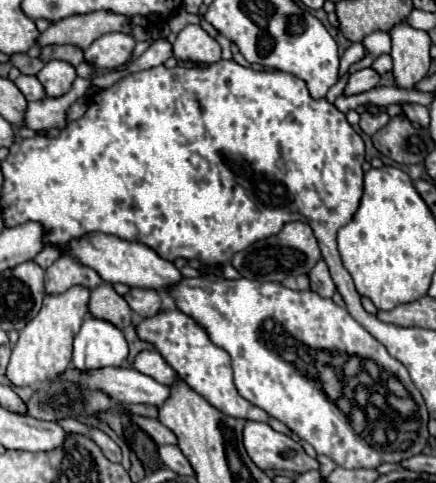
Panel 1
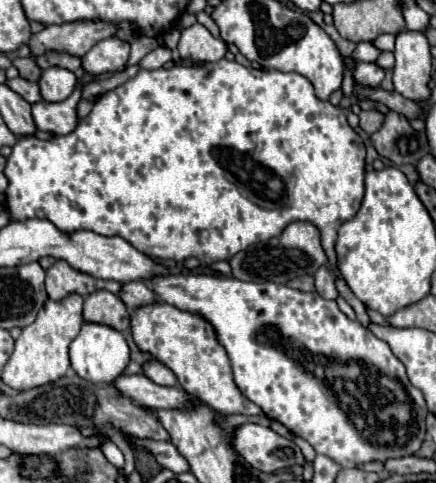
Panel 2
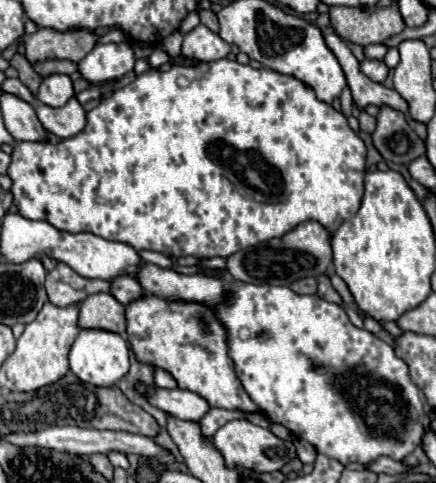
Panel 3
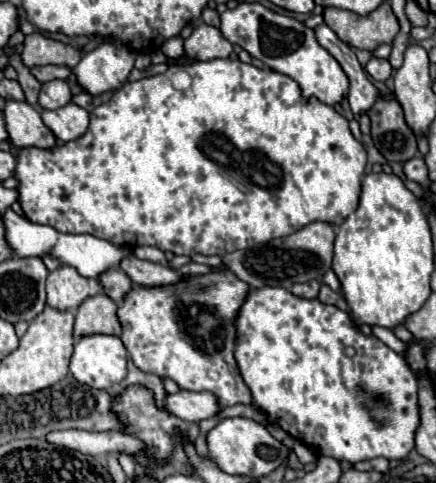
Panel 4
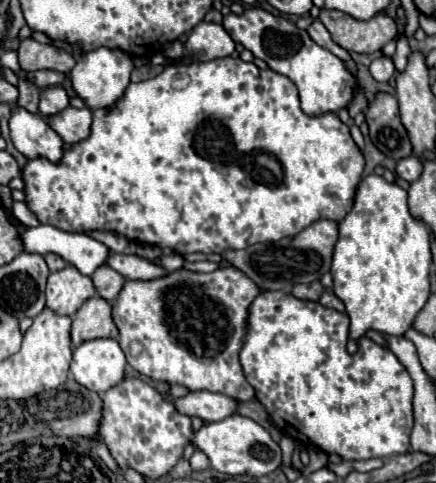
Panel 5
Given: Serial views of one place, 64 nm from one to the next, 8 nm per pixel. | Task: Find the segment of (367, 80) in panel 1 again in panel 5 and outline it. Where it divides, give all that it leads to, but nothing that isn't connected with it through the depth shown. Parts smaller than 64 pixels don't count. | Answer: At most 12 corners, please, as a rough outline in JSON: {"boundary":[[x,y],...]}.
{"boundary":[[376,58],[370,74],[388,82],[396,68],[392,58]]}

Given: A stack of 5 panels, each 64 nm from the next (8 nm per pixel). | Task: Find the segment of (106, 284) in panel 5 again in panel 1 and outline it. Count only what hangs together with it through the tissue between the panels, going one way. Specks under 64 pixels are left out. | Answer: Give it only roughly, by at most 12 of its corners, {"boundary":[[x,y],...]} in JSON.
{"boundary":[[130,288],[124,300],[138,316],[160,310],[160,294]]}

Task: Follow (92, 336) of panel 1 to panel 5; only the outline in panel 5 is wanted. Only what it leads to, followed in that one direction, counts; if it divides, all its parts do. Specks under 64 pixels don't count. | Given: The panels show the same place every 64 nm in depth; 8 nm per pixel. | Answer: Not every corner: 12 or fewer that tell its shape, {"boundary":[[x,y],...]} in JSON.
{"boundary":[[98,338],[74,350],[70,372],[102,394],[124,378],[118,342]]}

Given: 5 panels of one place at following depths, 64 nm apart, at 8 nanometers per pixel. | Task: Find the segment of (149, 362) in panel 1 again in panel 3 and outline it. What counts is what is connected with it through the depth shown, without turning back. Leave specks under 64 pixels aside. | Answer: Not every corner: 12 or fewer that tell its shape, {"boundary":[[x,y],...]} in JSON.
{"boundary":[[156,368],[156,384],[174,390],[176,380],[168,372]]}

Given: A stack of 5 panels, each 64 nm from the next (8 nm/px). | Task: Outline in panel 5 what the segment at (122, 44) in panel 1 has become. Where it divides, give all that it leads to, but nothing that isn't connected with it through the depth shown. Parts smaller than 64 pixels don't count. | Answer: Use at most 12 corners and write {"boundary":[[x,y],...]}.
{"boundary":[[98,48],[70,72],[86,108],[122,100],[132,58]]}

